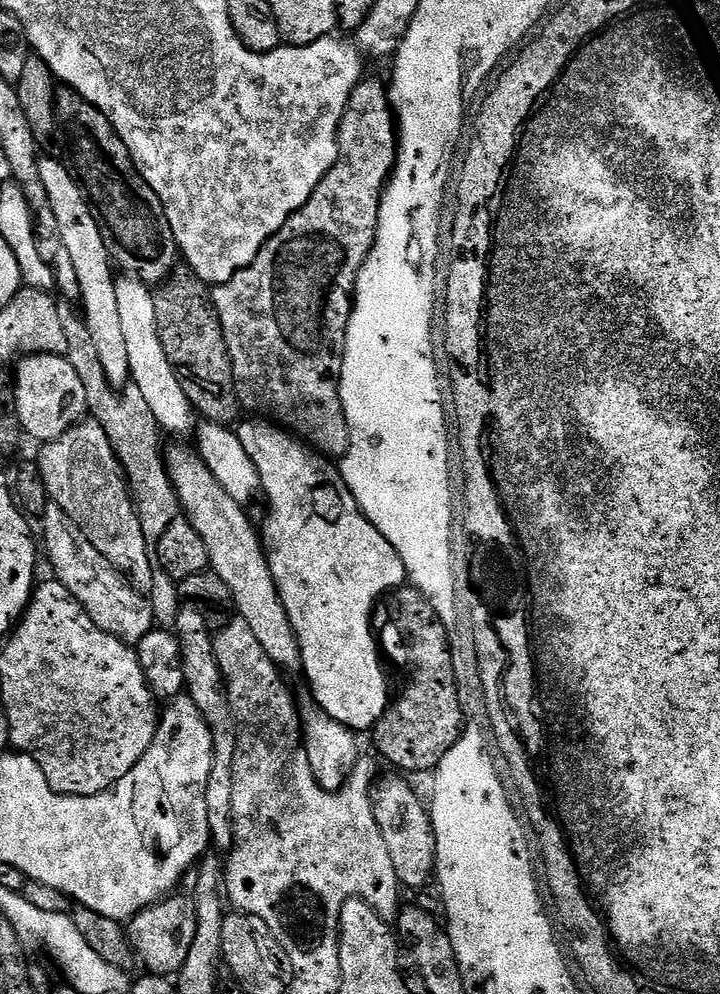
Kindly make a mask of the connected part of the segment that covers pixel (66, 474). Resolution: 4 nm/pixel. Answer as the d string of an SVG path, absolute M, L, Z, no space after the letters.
M85 418L66 430L66 434L56 440L47 441L41 448L44 449L38 455L38 463L42 482L46 482L49 501L57 504L83 530L89 542L111 562L117 572L127 577L136 591L151 593L154 560L150 555L150 546L142 534L136 506L132 503L132 493L128 491L128 477L110 446L110 438L106 438L106 430L102 430L97 420Z

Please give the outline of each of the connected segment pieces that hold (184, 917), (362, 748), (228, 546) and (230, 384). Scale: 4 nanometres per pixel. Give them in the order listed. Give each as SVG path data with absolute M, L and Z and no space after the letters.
M169 894L149 908L144 908L126 924L128 940L139 961L154 976L175 977L186 962L186 954L190 954L190 946L194 946L194 934L198 934L198 918L191 895L176 895Z
M307 687L295 689L296 709L300 715L302 743L306 750L306 758L310 758L310 768L314 770L316 781L330 793L339 792L352 776L352 771L360 760L370 752L370 736L368 732L359 732L353 728L342 726L342 722L334 722L322 706L313 698Z
M176 444L173 448L169 447L166 452L166 463L176 496L180 500L181 513L188 519L190 526L194 526L194 530L198 530L202 542L206 542L211 571L216 572L218 578L222 578L222 582L226 582L226 586L230 586L230 594L234 594L239 619L250 625L250 631L258 637L262 650L266 650L266 654L276 663L277 668L281 670L299 669L301 663L298 638L294 634L294 626L290 624L290 618L286 614L286 606L282 604L280 591L268 565L268 555L264 553L262 536L257 525L255 528L251 518L248 517L249 513L240 508L238 502L234 502L234 498L230 498L230 494L226 494L226 490L222 490L218 478L214 478L214 474L210 474L206 462L195 447L188 445L187 448L184 444Z
M177 267L172 275L155 289L154 314L158 318L158 338L162 342L162 350L166 350L166 358L173 364L193 409L199 415L201 412L205 421L225 426L235 425L241 419L242 405L236 393L232 359L224 341L216 307L212 304L209 285L200 280L191 268Z

